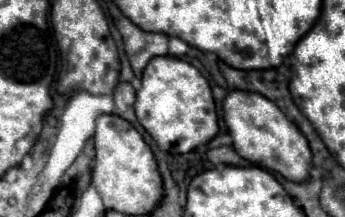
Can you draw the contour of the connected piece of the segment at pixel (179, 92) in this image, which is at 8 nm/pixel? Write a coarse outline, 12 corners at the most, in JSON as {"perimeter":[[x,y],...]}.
{"perimeter":[[176,56],[146,64],[134,110],[170,154],[212,140],[208,80]]}

